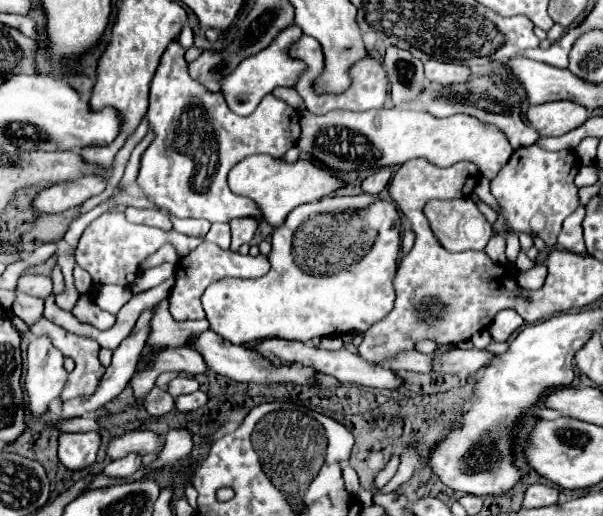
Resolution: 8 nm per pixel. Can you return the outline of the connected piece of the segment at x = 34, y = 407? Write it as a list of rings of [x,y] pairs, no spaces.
[[[34,337],[28,345],[26,393],[32,417],[42,417],[50,403],[60,399],[66,385],[68,371],[64,369],[64,355],[54,349],[48,337]]]

